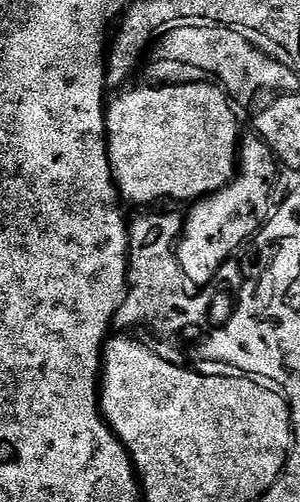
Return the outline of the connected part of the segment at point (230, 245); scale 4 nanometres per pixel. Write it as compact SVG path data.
M251 134L250 137L247 135L241 141L238 156L239 164L235 179L222 190L195 201L189 207L191 210L186 214L184 230L177 242L177 250L182 254L186 272L190 274L190 278L194 278L194 284L203 288L209 287L214 282L210 274L218 274L222 270L224 262L228 258L230 260L263 227L272 212L272 190L276 182L278 168L280 169L273 149L262 138Z

